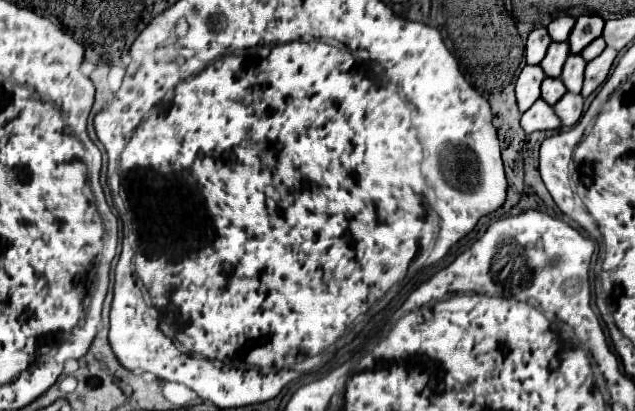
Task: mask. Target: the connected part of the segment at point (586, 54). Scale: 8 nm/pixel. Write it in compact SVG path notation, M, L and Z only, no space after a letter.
M597 38L597 40L593 40L593 42L591 42L583 52L581 52L581 56L583 56L587 62L591 62L591 60L597 58L603 50L605 50L605 40Z

